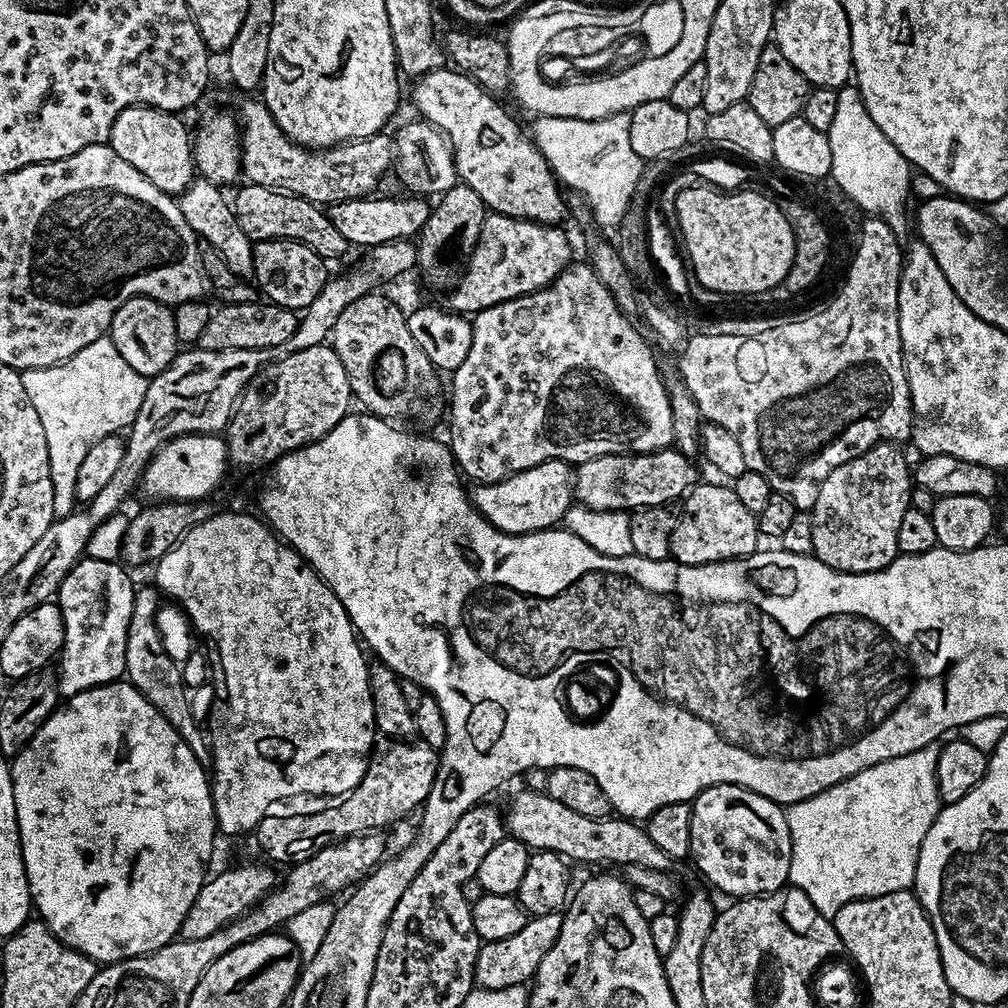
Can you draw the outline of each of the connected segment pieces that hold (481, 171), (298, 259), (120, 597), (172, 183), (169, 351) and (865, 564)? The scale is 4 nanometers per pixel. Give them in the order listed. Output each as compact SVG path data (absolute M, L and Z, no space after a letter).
M445 66L436 72L428 72L415 81L416 89L412 96L416 99L416 108L425 121L439 128L452 144L453 157L456 159L456 170L459 179L478 198L482 198L485 209L501 216L513 216L519 220L532 220L536 224L561 223L564 212L566 216L566 196L560 193L561 185L527 131L520 129L520 124L499 104L497 97L487 92L478 81L471 76L451 67Z
M257 240L253 243L254 283L269 301L283 308L305 310L330 277L329 265L310 246L293 240Z
M81 558L62 578L58 591L58 603L64 623L64 646L58 653L58 687L61 697L77 696L79 692L103 684L117 683L125 675L126 634L136 597L136 588L127 571L129 572L129 569L116 560L98 561Z
M135 104L133 108L122 110L122 114L118 114L118 118L112 127L112 138L110 146L118 154L118 158L126 158L126 162L130 162L130 166L134 166L134 170L138 170L150 182L154 182L154 186L158 186L158 190L162 190L166 195L173 198L179 197L180 193L187 190L189 184L194 179L194 163L193 163L193 141L190 139L190 132L188 136L188 128L180 121L181 117L174 112L167 112L161 108L148 108L144 104Z
M135 296L125 302L114 314L110 335L114 346L118 346L118 354L122 354L138 374L149 378L166 370L178 353L172 308L149 296Z
M892 442L876 444L866 454L838 466L824 479L811 508L814 555L839 572L877 572L900 552L898 525L912 503L914 472Z

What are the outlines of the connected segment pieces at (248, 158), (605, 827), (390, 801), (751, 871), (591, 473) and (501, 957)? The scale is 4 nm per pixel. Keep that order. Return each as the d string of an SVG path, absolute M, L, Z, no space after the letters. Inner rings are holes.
M263 99L248 100L240 108L238 124L242 129L242 176L249 184L266 186L277 192L288 192L291 196L301 196L311 204L331 206L340 204L343 200L361 200L377 191L380 179L389 175L394 164L394 140L391 135L377 134L367 136L364 140L350 140L335 144L332 148L313 150L295 144L283 130L274 122L270 110L264 105Z
M547 791L520 792L506 808L506 828L517 840L528 845L529 849L541 852L556 852L569 862L577 860L580 864L617 864L623 866L650 866L654 870L668 870L674 861L650 838L647 827L627 818L614 818L611 815L602 818L586 818L586 814L577 814L554 802Z
M385 739L383 743L381 748L379 745L371 753L360 785L339 802L329 803L317 812L288 817L266 814L260 819L254 839L269 856L269 861L277 860L283 866L301 864L318 850L336 844L348 836L384 830L387 824L402 819L407 812L415 813L423 805L430 794L430 786L434 786L434 778L440 765L437 749L423 742L406 740Z
M715 784L709 788L702 789L696 795L696 799L691 801L692 805L692 837L690 838L690 860L696 863L696 868L704 872L704 876L720 892L732 896L728 898L743 898L745 896L767 896L771 893L780 891L788 884L788 875L790 874L790 854L792 853L792 843L790 842L790 830L788 829L788 818L785 809L776 804L770 798L758 794L749 788L743 788L737 784Z
M675 447L661 448L659 452L638 452L635 454L606 454L598 458L590 458L586 462L575 465L574 496L587 508L603 512L631 513L638 508L649 508L672 501L679 501L697 483L696 468L689 457L677 452Z
M551 912L528 918L518 933L502 941L481 943L480 953L476 959L476 984L481 988L502 990L506 986L527 985L535 977L538 966L546 954L550 954L550 946L558 938L562 930L564 912Z

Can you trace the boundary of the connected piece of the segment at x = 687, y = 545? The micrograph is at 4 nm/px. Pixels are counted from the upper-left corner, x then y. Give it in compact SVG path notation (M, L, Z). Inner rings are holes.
M700 482L683 497L672 535L671 559L679 564L717 564L757 551L756 543L762 540L757 513L746 510L735 487L724 484Z

